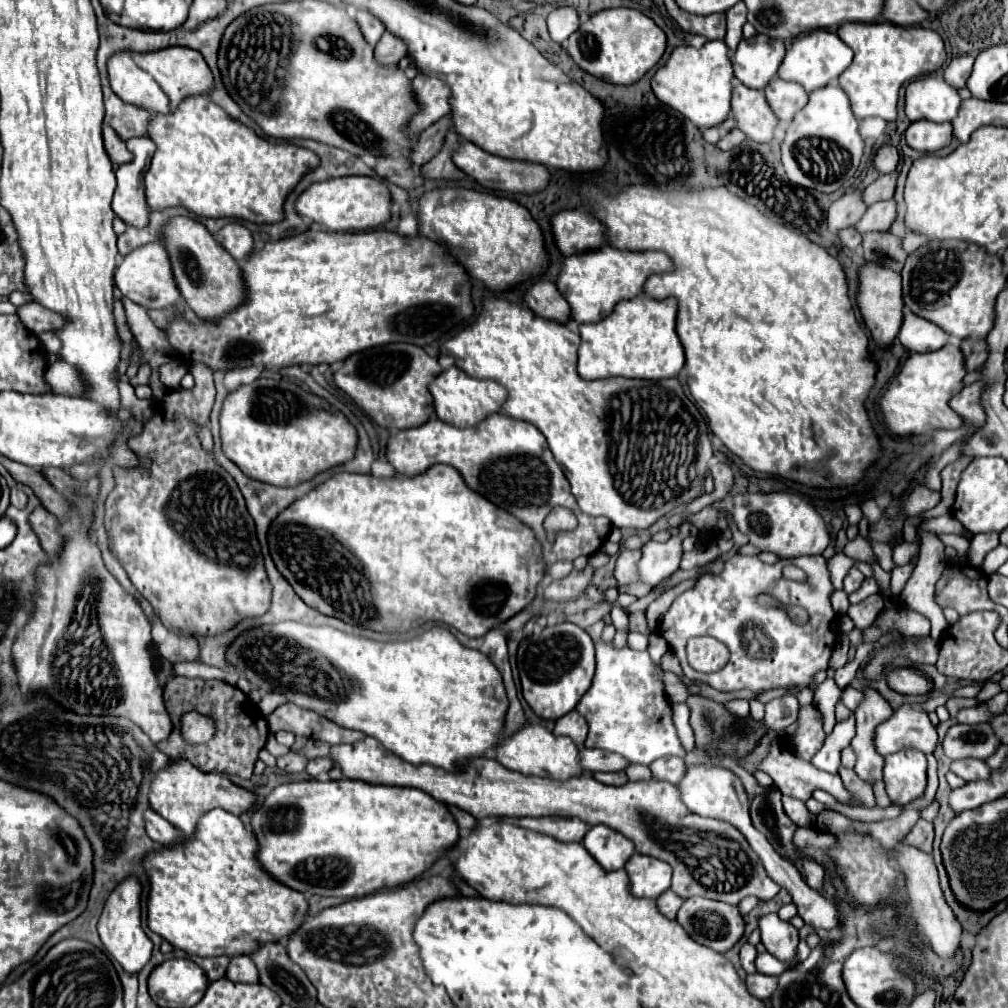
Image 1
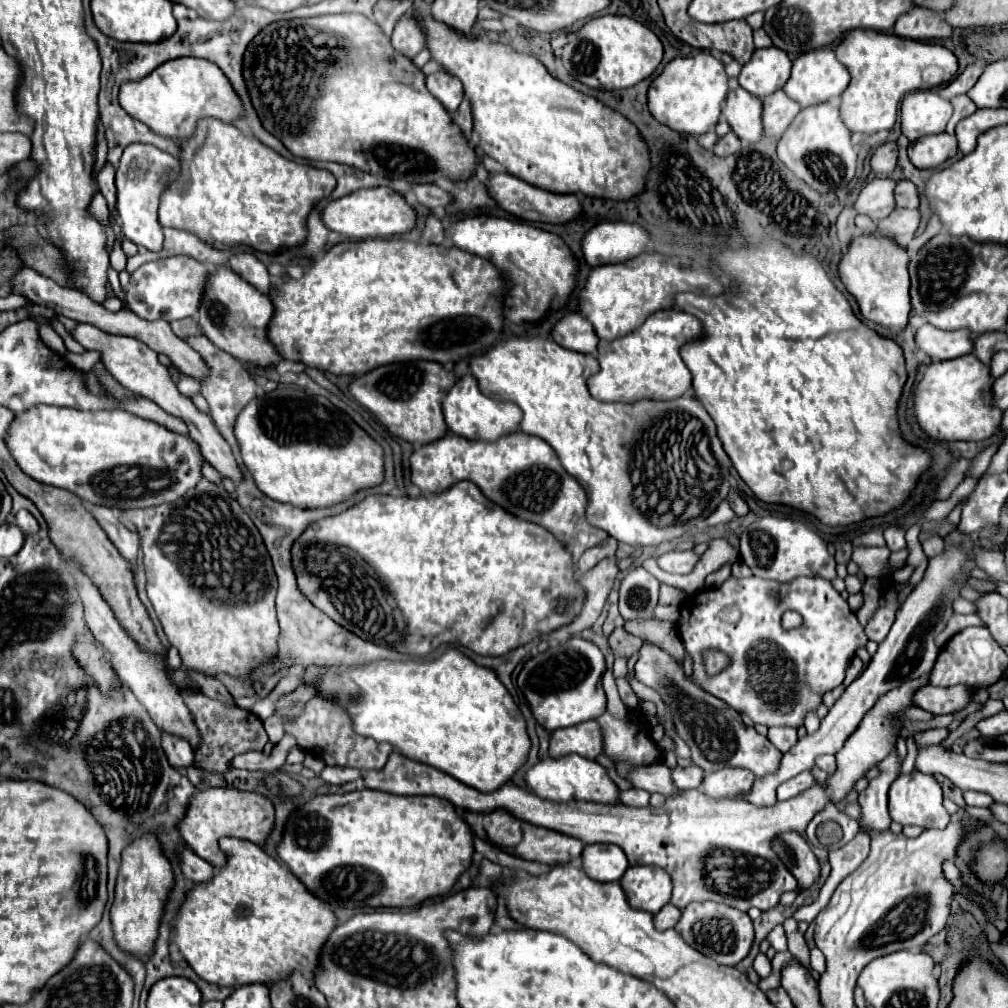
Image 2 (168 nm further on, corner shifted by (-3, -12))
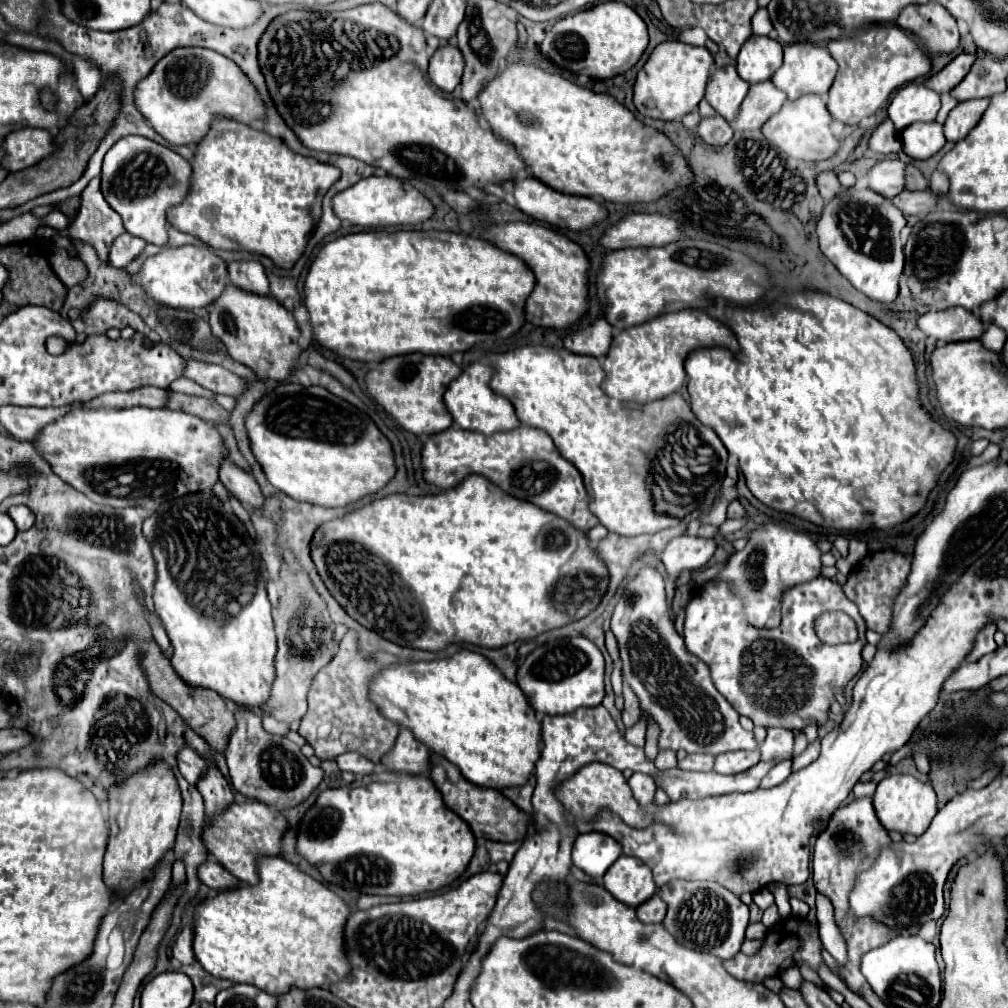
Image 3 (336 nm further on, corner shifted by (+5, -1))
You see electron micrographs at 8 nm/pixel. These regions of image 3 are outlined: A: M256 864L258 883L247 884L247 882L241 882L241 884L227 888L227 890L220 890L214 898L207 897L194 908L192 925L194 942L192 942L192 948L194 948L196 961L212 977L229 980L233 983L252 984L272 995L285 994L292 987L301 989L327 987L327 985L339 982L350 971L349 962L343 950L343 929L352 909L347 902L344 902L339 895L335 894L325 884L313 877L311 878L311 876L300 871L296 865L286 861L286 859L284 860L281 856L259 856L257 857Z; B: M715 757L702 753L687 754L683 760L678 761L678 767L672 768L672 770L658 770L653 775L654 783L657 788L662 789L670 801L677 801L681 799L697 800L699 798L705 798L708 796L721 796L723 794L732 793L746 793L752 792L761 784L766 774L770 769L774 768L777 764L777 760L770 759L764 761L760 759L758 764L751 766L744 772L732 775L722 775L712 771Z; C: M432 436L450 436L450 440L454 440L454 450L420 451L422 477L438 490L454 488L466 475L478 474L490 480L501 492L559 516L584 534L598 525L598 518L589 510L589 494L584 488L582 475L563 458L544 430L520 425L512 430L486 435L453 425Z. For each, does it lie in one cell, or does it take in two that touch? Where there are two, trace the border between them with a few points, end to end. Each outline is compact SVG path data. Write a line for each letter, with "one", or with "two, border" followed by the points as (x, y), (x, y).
A: one
B: two, border (677, 767), (693, 771), (711, 771)
C: one

